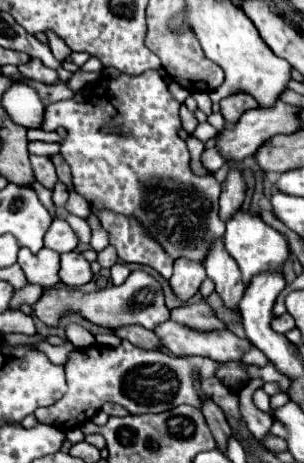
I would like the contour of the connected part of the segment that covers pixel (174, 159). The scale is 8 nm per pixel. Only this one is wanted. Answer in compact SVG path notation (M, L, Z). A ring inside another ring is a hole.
M147 70L139 76L121 74L119 78L101 78L85 102L61 100L45 108L43 128L67 128L67 138L61 142L61 154L71 166L75 192L87 198L93 212L97 208L111 208L119 214L137 216L149 232L173 256L185 256L203 262L207 248L215 236L225 234L225 224L217 216L217 200L221 186L215 176L195 176L189 168L189 150L179 138L179 102L169 94L157 70ZM107 124L121 126L119 132L109 130Z

